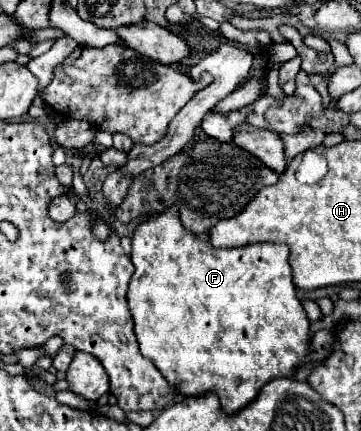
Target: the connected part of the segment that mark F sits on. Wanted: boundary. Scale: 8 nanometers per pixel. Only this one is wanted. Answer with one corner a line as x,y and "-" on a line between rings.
168,209
168,213
160,213
156,217
150,217
142,225
136,227
134,237
132,237
132,263
136,267
130,287
128,287
128,305
134,317
134,331
136,339
140,343
140,351
144,357
152,359
158,371
166,377
166,381
184,397
200,397
206,393
216,393
222,405
224,415
234,415
240,409
244,409
248,403
252,403
260,389
270,383
276,377
288,377
292,379
296,369
308,359
312,351
312,341
310,341
310,319
296,297
296,287
292,283
292,269
286,263
288,261
288,247
278,245
278,243
256,243
256,245
246,245
246,247
236,247
236,249
214,249
206,239
198,239
194,233
188,233
180,225
180,217
176,217
176,209

